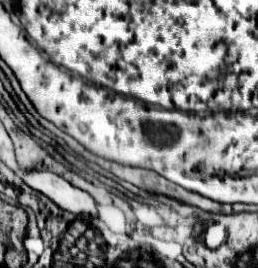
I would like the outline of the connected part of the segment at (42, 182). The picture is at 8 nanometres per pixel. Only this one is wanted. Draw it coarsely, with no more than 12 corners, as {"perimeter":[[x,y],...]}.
{"perimeter":[[47,171],[23,181],[73,215],[97,217],[95,199]]}

